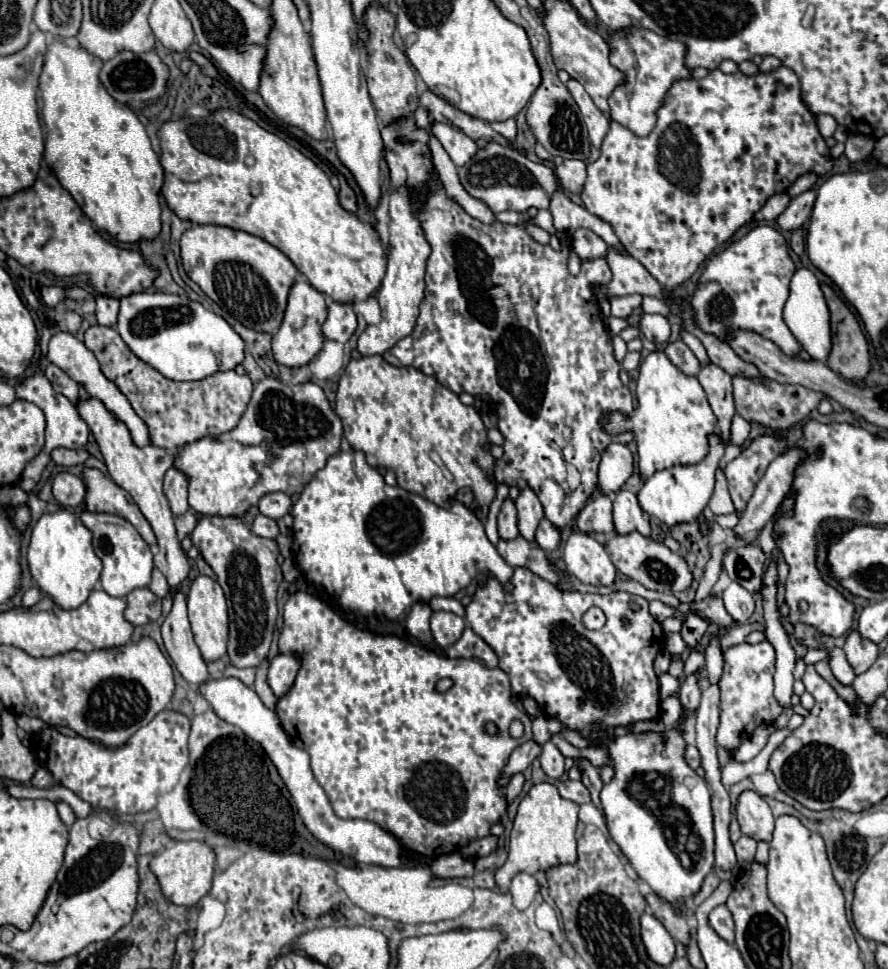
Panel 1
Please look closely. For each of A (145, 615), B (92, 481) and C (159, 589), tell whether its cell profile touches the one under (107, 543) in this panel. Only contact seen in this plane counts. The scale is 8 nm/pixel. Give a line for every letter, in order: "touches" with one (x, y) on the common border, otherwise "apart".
A: touches (135, 588)
B: touches (125, 520)
C: touches (150, 576)

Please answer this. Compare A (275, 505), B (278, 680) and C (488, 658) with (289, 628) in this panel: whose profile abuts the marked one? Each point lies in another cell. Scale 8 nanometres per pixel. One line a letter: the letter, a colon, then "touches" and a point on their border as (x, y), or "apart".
A: apart
B: touches (297, 671)
C: touches (470, 658)

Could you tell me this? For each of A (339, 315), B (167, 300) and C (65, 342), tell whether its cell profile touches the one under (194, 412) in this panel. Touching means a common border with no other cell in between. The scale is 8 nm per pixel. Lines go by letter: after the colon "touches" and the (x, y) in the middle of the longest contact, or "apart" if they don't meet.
A: apart
B: touches (158, 370)
C: touches (118, 389)

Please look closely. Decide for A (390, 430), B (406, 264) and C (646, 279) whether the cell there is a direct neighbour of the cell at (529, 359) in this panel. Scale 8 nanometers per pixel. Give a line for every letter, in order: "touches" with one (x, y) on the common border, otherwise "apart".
A: touches (423, 372)
B: touches (423, 277)
C: touches (610, 269)

